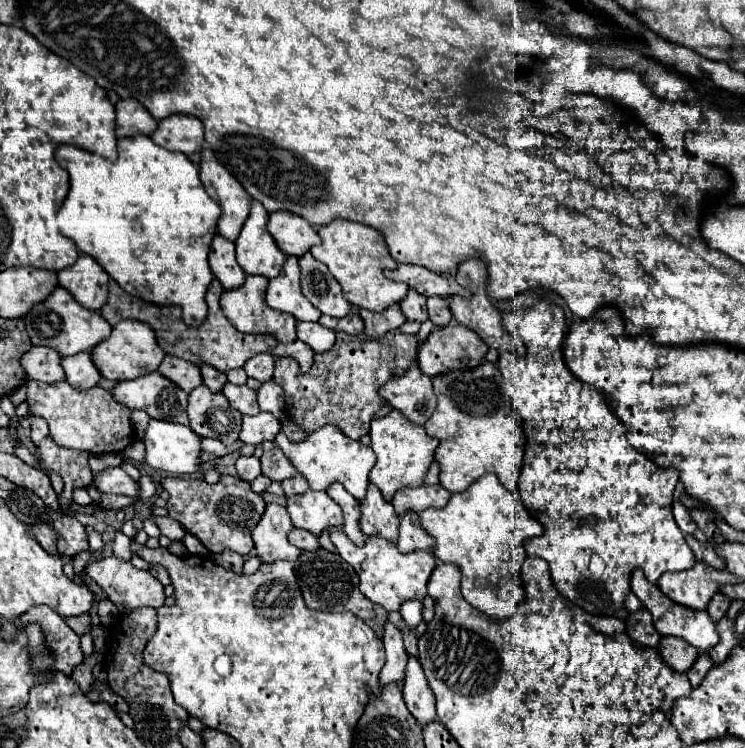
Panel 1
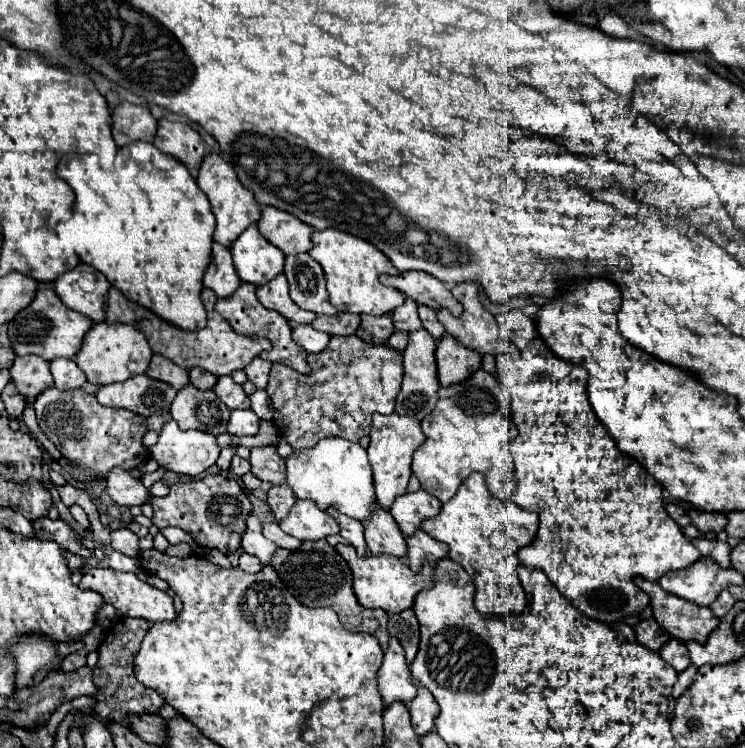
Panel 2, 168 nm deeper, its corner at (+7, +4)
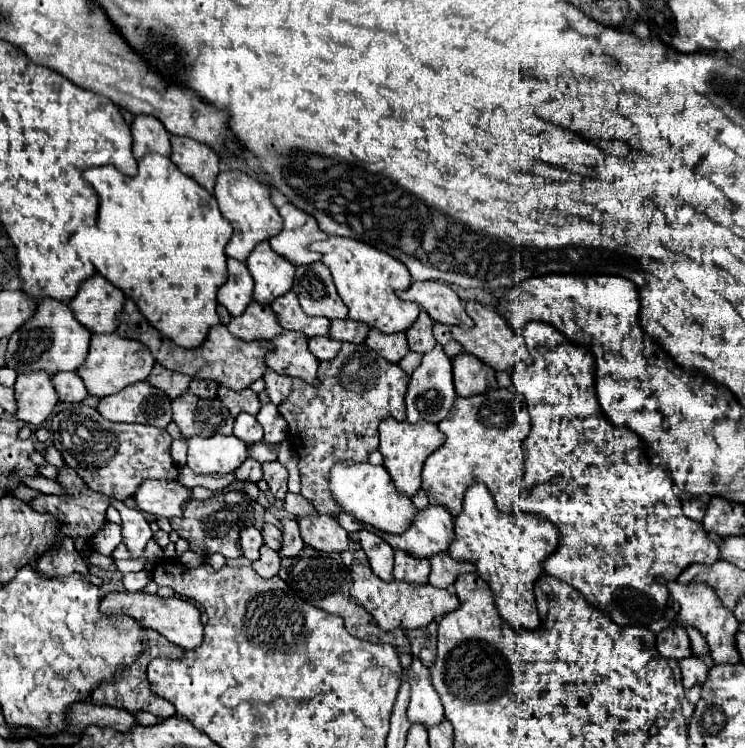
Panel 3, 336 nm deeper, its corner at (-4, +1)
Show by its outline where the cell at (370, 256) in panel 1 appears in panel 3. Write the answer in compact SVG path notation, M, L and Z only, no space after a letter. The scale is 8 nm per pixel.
M329 237L327 241L319 241L315 243L315 251L323 253L321 261L331 269L337 293L349 307L349 319L363 321L383 333L405 331L411 323L415 323L419 305L401 301L395 295L397 289L407 289L411 285L411 275L403 263L371 245L347 237Z

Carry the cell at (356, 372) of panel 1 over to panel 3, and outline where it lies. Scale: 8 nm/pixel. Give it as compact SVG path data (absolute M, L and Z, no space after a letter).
M343 343L341 351L331 361L319 365L319 385L309 385L293 379L289 397L279 405L279 413L289 425L289 445L299 457L301 495L309 499L319 513L339 513L327 491L327 475L331 463L339 459L367 461L371 449L379 447L377 425L383 419L405 419L405 391L409 375L387 359L375 355L365 345Z

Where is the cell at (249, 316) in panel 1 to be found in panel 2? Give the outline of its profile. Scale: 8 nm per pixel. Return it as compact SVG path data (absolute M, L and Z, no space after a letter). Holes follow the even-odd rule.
M240 284L240 288L230 298L222 298L216 302L216 310L234 328L234 332L246 334L246 336L266 336L272 342L272 350L262 358L266 358L268 362L282 362L298 372L308 372L308 364L306 364L306 356L304 356L306 352L292 340L292 328L290 328L288 320L284 320L284 316L280 316L272 310L266 310L258 302L254 284ZM300 356L302 356L302 360L300 360Z

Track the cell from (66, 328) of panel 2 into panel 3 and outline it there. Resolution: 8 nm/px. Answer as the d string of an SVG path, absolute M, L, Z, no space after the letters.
M41 299L35 315L9 337L7 367L15 369L17 373L43 369L51 371L51 375L57 371L75 371L87 359L89 339L91 331L87 331L87 327L75 319L67 303L59 299Z

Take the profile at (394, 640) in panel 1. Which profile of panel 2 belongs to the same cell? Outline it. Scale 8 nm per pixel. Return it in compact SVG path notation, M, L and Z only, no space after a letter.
M390 638L390 646L384 652L384 664L378 674L378 686L386 706L394 702L408 704L418 692L418 686L412 680L408 662L404 658L404 648L396 638Z

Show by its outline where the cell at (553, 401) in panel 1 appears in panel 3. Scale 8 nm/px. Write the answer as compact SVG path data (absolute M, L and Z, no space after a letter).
M529 321L527 327L525 327L523 337L527 341L533 363L531 365L523 362L517 363L512 369L511 381L515 382L517 389L525 395L527 411L531 415L531 433L523 441L523 449L525 449L525 477L523 477L525 493L523 493L521 503L515 505L515 509L527 509L533 515L549 519L559 529L559 545L543 561L543 569L549 575L555 575L559 581L575 587L587 599L587 603L591 603L595 609L599 609L603 615L607 615L613 623L617 623L621 627L647 627L653 621L663 617L665 605L667 605L667 599L669 599L667 587L663 583L659 583L659 579L675 581L681 575L681 571L687 569L693 563L715 563L719 559L719 547L713 541L707 539L705 529L699 523L695 523L693 519L687 519L683 515L681 501L677 497L669 497L669 490L673 487L673 482L666 475L665 469L661 465L649 465L647 463L647 453L643 449L643 443L637 439L637 435L633 431L629 431L627 427L611 425L609 419L605 419L599 405L595 405L595 401L593 403L589 401L589 397L595 397L595 357L591 355L591 351L587 351L585 347L567 343L567 339L559 331L555 331L551 325L539 323L539 321Z

